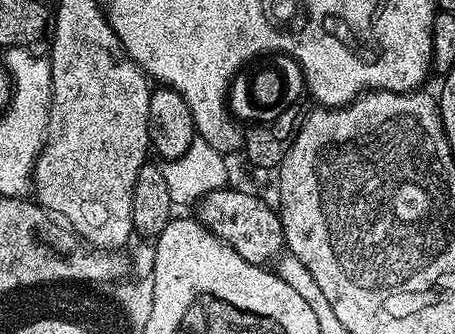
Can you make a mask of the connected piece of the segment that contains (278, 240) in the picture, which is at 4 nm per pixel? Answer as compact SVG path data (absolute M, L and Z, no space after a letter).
M223 187L200 200L194 207L195 218L207 231L214 233L214 237L230 245L238 257L251 263L271 264L285 250L279 210L248 191L235 191L234 187Z

